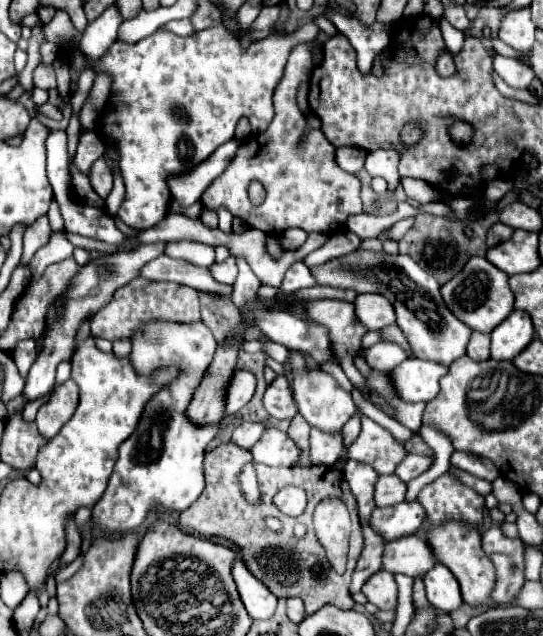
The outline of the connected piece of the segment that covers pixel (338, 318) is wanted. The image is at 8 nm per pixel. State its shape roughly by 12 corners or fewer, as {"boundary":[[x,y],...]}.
{"boundary":[[309,301],[307,317],[329,327],[341,369],[366,399],[365,378],[351,363],[367,327],[353,303]]}

